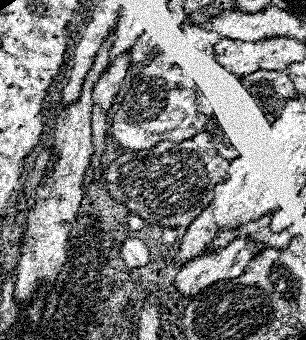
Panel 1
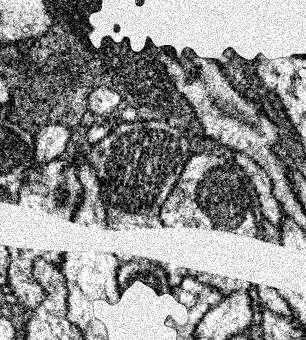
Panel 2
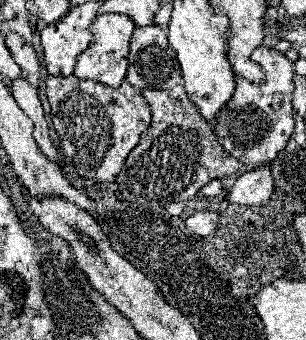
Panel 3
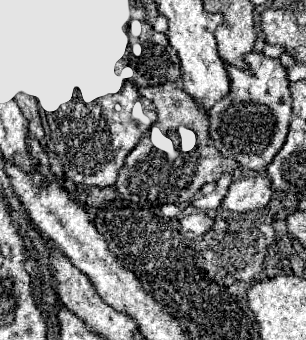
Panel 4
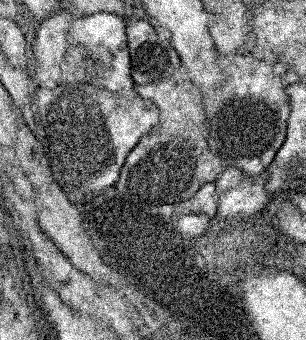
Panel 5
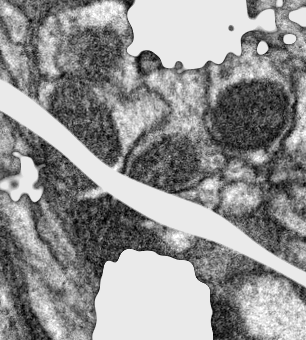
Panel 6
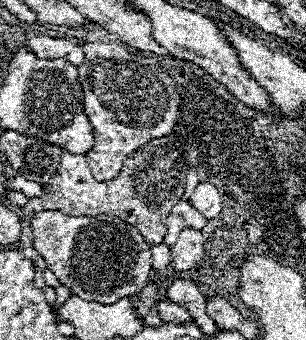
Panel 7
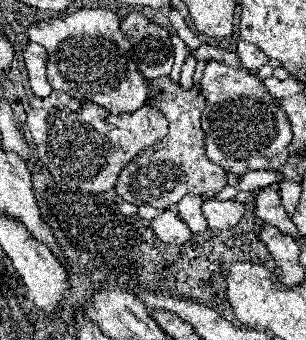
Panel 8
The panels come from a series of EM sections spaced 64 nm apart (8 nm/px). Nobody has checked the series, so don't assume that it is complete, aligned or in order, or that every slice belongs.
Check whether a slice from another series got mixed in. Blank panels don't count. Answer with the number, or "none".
none

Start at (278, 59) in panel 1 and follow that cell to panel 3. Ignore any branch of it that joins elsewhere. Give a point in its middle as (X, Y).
(106, 61)

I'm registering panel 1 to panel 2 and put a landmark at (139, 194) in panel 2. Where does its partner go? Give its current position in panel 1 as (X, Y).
(184, 168)

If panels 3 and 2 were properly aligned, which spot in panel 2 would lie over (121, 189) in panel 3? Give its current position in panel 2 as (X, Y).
(187, 142)

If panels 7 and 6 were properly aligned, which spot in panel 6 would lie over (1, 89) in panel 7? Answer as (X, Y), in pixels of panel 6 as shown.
(90, 0)

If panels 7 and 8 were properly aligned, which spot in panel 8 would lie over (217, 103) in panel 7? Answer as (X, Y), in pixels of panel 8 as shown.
(82, 230)

